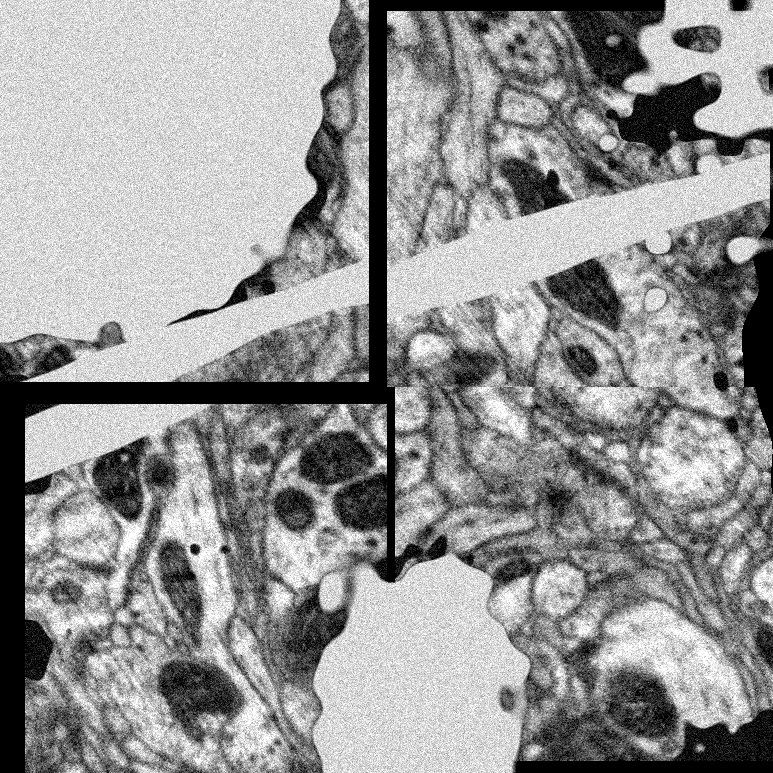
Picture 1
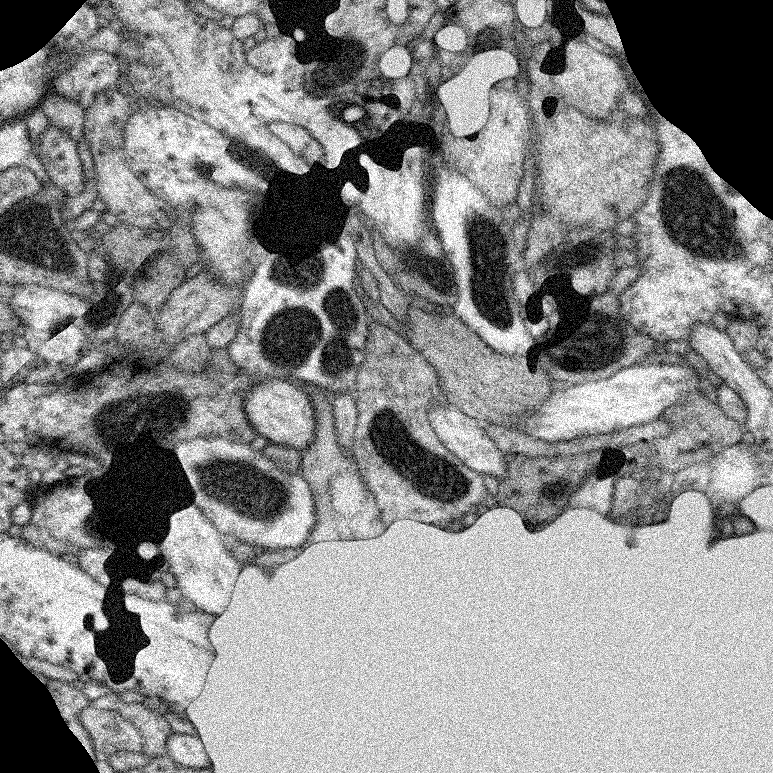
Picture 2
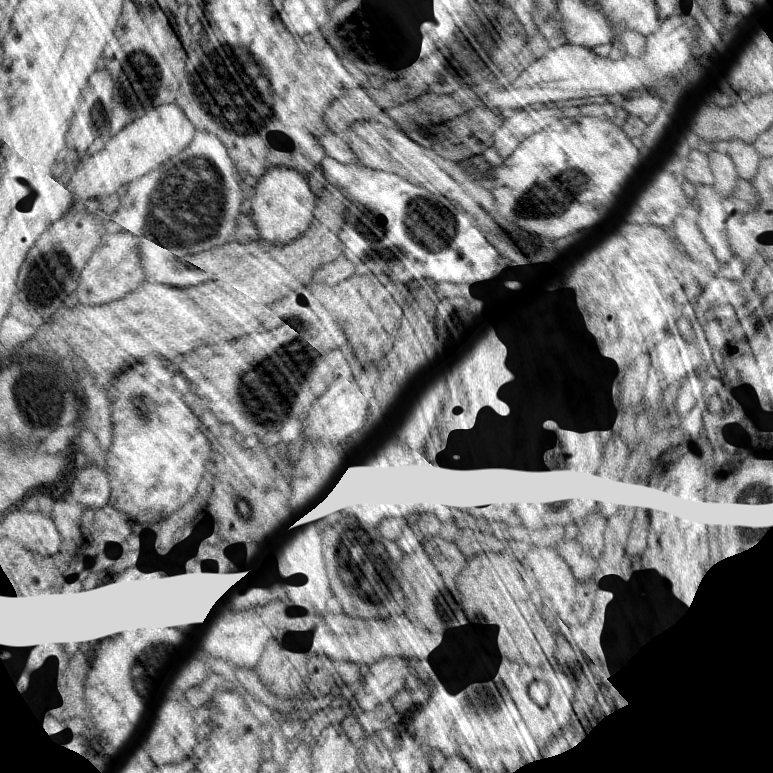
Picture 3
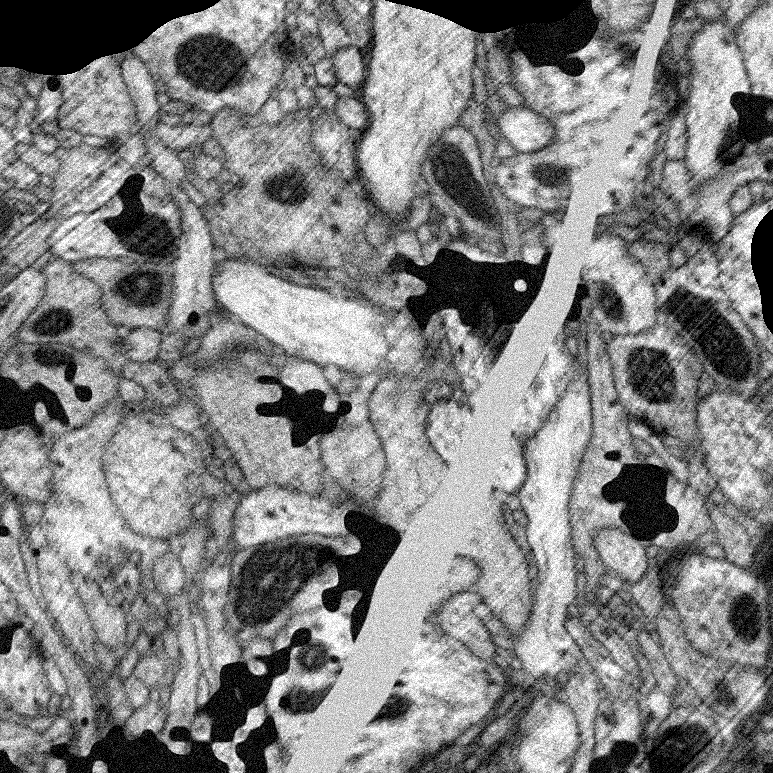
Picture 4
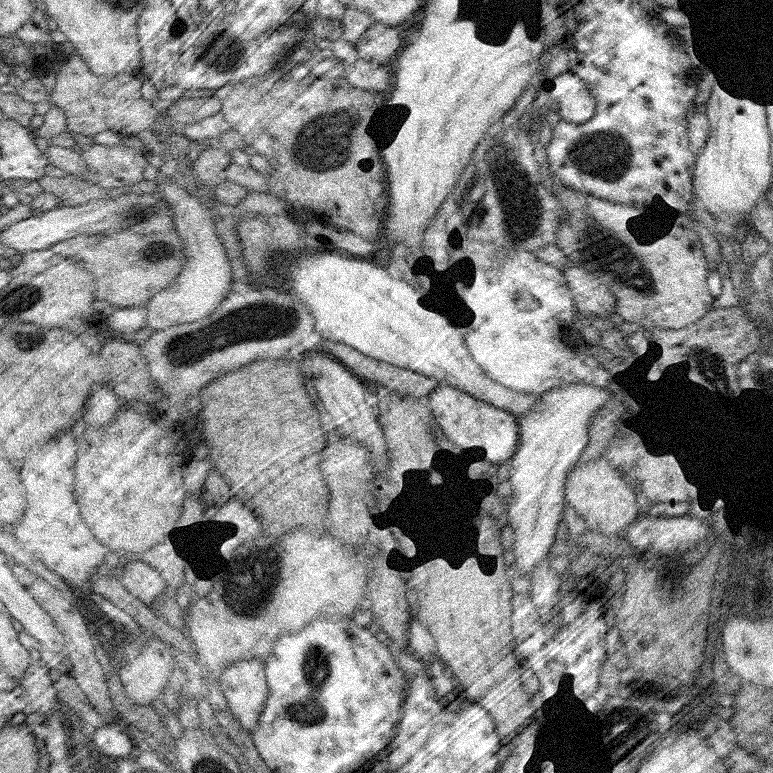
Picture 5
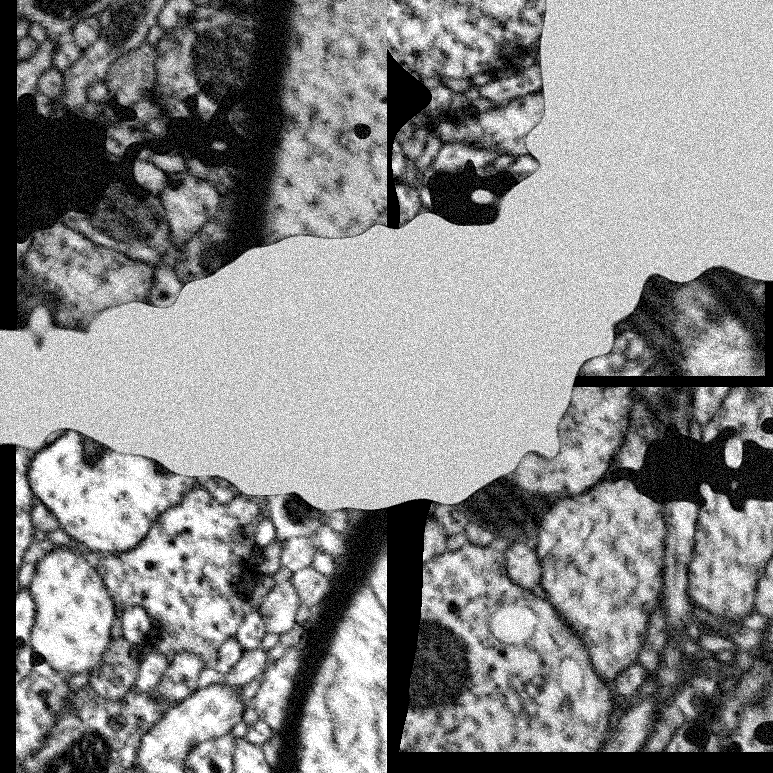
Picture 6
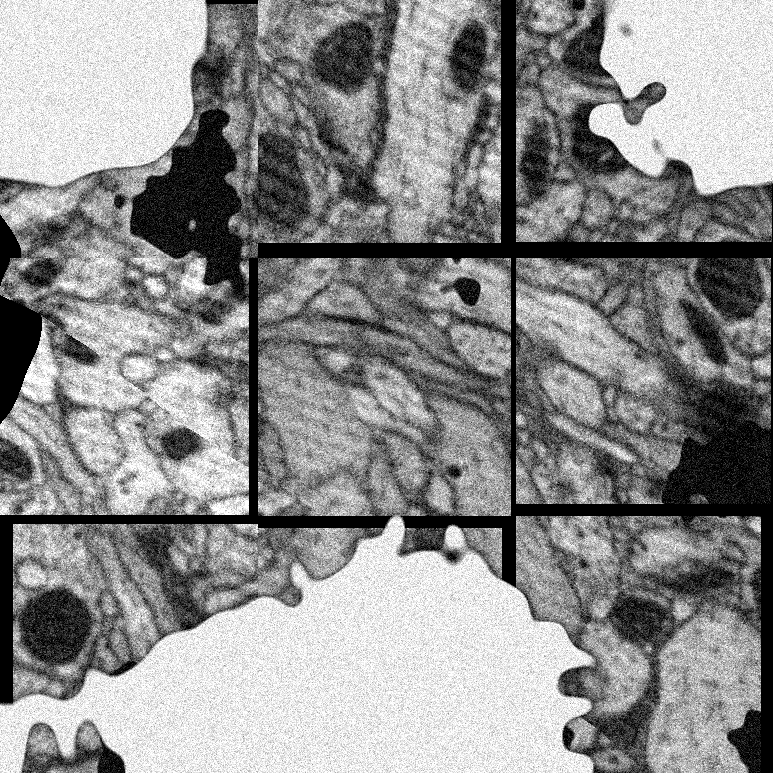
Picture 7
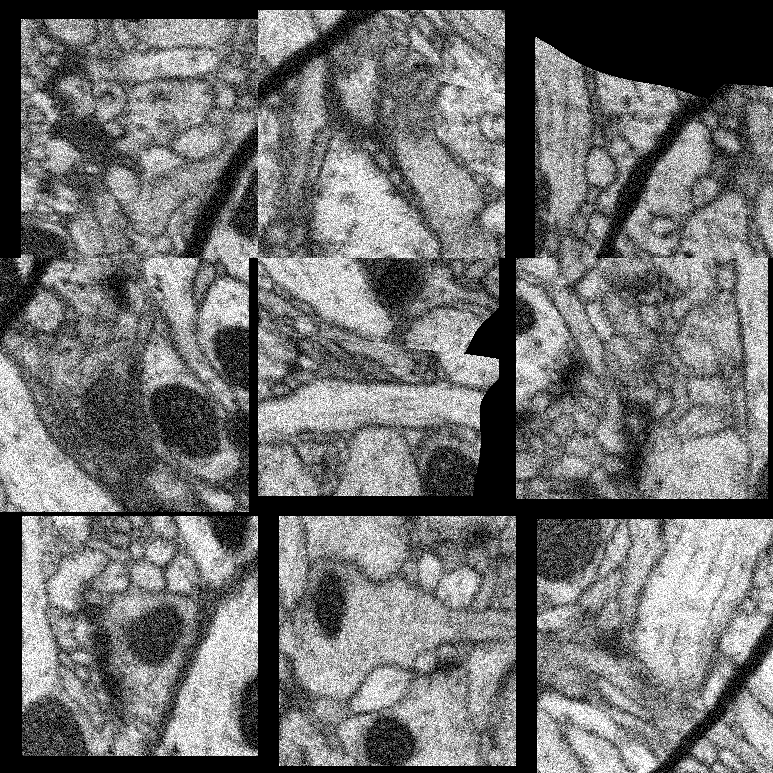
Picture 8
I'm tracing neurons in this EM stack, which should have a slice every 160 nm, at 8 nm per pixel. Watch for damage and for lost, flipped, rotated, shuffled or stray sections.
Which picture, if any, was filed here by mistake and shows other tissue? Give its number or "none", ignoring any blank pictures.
6

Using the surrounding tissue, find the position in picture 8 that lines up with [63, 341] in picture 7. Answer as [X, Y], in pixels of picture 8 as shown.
[313, 585]

